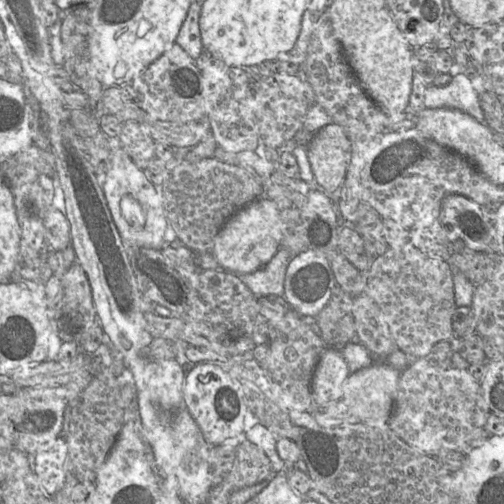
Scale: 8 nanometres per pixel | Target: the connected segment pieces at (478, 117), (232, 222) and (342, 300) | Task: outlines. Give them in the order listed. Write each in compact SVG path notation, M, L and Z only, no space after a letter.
M464 73L452 76L451 81L445 86L428 86L425 90L424 103L429 109L457 109L467 113L479 123L485 123L479 102L479 92Z
M265 195L234 213L214 239L212 254L223 270L253 273L265 266L281 248L281 210Z
M337 285L326 306L314 318L327 347L341 350L348 342L357 341L353 300L354 296Z

